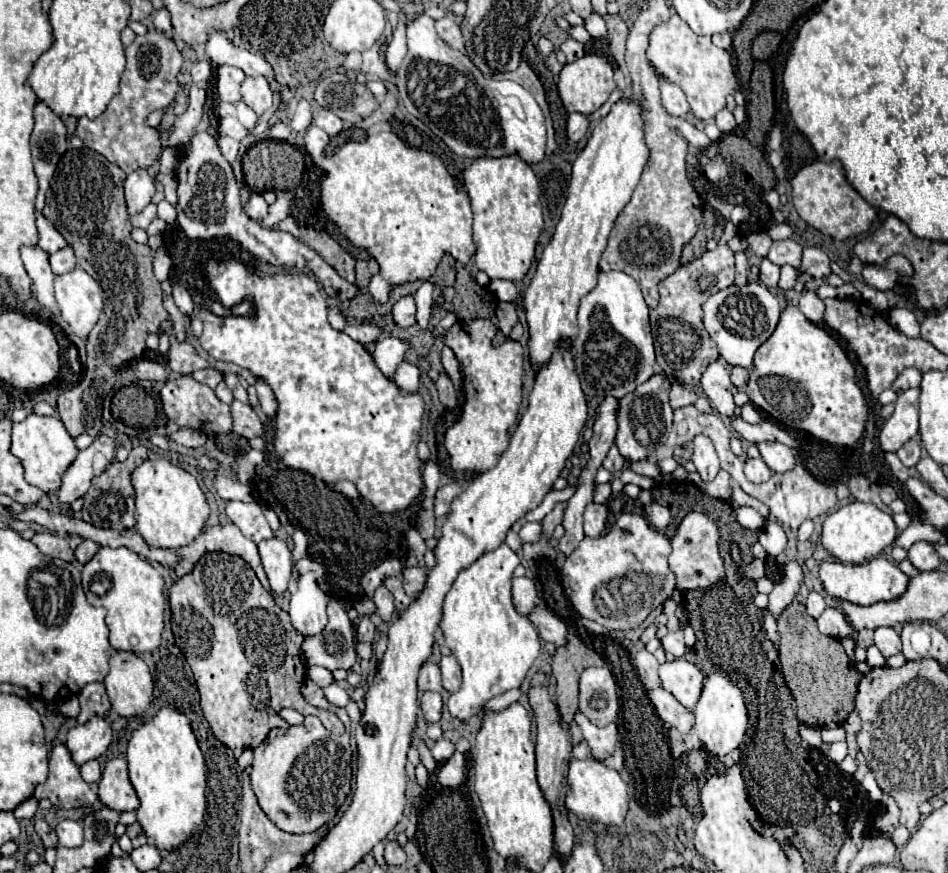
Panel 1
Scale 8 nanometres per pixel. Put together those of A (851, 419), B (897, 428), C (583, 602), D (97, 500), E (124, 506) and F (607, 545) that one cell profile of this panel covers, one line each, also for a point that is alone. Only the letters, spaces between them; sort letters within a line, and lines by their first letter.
A
B
C F
D E

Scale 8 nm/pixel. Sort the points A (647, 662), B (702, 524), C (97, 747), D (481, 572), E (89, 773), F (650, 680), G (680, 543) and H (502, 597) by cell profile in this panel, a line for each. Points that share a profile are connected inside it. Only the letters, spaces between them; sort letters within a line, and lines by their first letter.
A F
B G
C
D H
E

